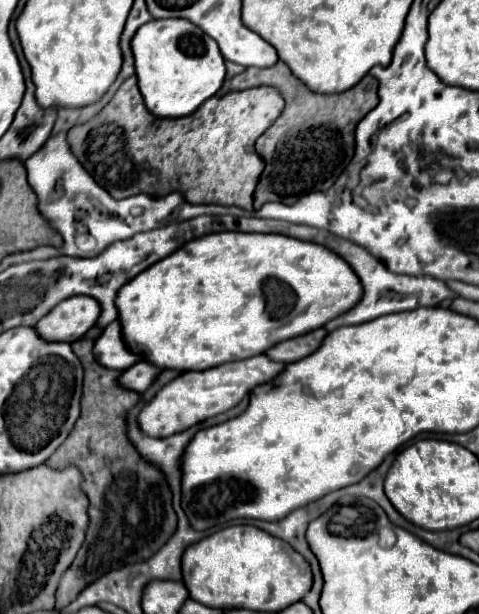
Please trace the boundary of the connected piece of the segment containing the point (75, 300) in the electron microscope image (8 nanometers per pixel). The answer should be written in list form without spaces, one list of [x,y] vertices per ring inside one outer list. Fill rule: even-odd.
[[[72,296],[60,302],[48,316],[36,324],[36,332],[46,342],[76,342],[94,324],[100,306],[90,296]]]

